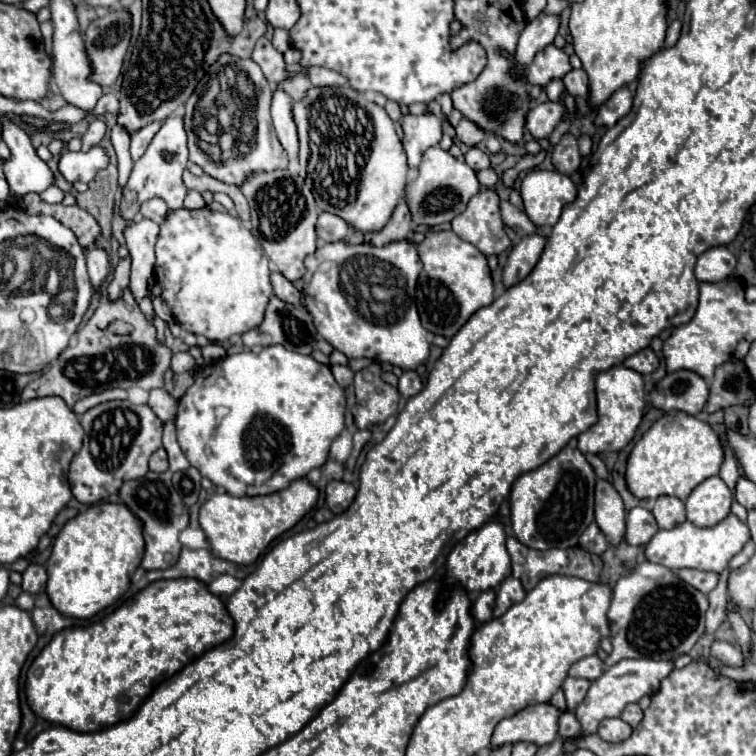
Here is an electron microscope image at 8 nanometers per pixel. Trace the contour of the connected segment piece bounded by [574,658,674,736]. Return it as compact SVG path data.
M650 658L620 660L616 666L608 666L604 670L604 674L590 684L586 698L582 700L582 704L574 712L580 726L582 726L582 734L584 736L596 734L598 724L604 718L620 716L628 704L638 702L642 696L654 696L660 688L660 682L672 672L672 668L674 668L674 664L670 660L650 660Z

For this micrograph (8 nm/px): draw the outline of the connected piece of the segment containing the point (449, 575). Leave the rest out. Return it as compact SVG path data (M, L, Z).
M486 522L480 526L480 530L474 530L464 538L464 542L458 542L454 550L448 554L446 560L446 572L444 580L446 586L460 584L468 592L484 592L488 588L496 588L506 576L510 574L510 554L506 550L506 530L502 522Z

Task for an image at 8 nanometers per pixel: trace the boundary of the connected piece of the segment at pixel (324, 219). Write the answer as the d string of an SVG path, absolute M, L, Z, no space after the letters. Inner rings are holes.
M322 212L318 216L318 222L316 222L316 234L324 242L338 242L338 240L342 240L346 236L348 228L350 226L342 218L338 218L334 214L328 214L328 212Z

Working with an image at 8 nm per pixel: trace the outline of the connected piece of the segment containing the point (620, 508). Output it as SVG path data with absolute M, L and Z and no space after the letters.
M596 480L596 524L610 544L618 544L626 530L626 510L620 494L608 480Z

